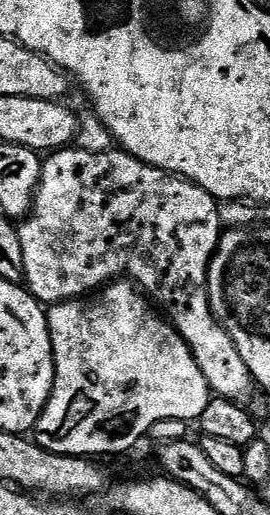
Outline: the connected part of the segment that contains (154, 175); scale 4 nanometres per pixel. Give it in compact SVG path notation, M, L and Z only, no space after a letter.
M74 148L51 152L43 160L34 207L17 226L20 247L24 251L25 288L39 303L49 307L62 301L81 299L112 281L133 281L155 306L160 307L188 343L211 392L223 400L244 400L254 389L253 377L240 358L235 341L215 319L207 291L210 262L206 253L217 251L218 239L224 232L218 214L219 202L204 191L204 187L174 173L165 173L130 153L89 153L86 149Z

